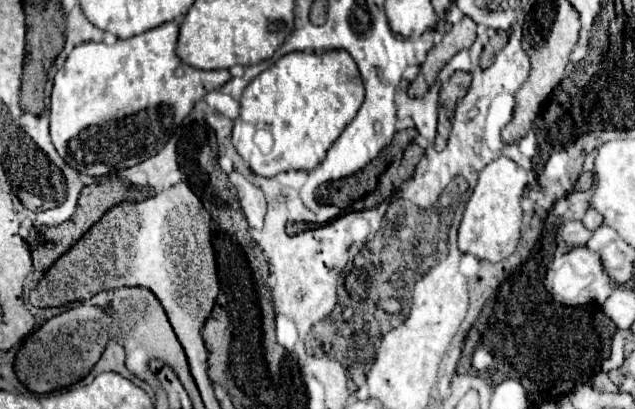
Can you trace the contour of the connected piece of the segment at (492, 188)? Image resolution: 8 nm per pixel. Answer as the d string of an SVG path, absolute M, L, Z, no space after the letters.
M497 157L481 173L479 181L465 205L465 213L459 227L459 249L479 259L501 261L509 257L521 231L521 197L527 187L527 171L507 157Z

